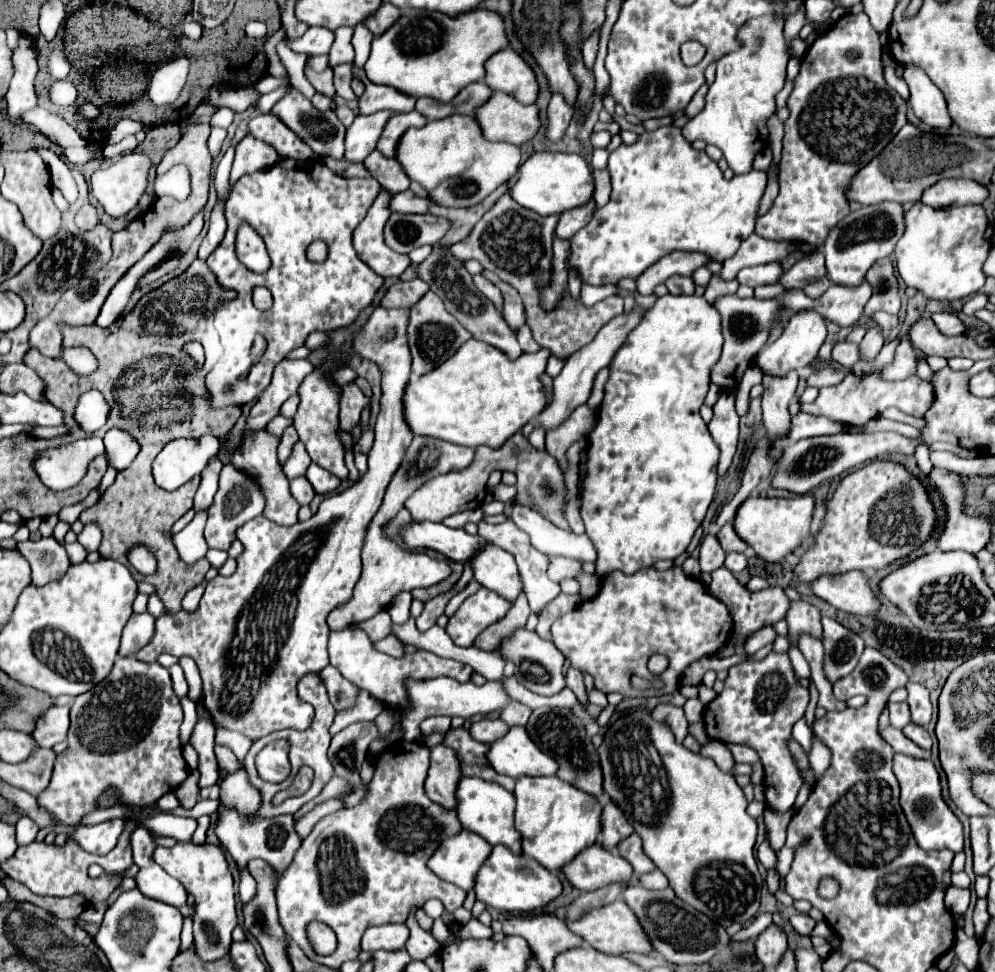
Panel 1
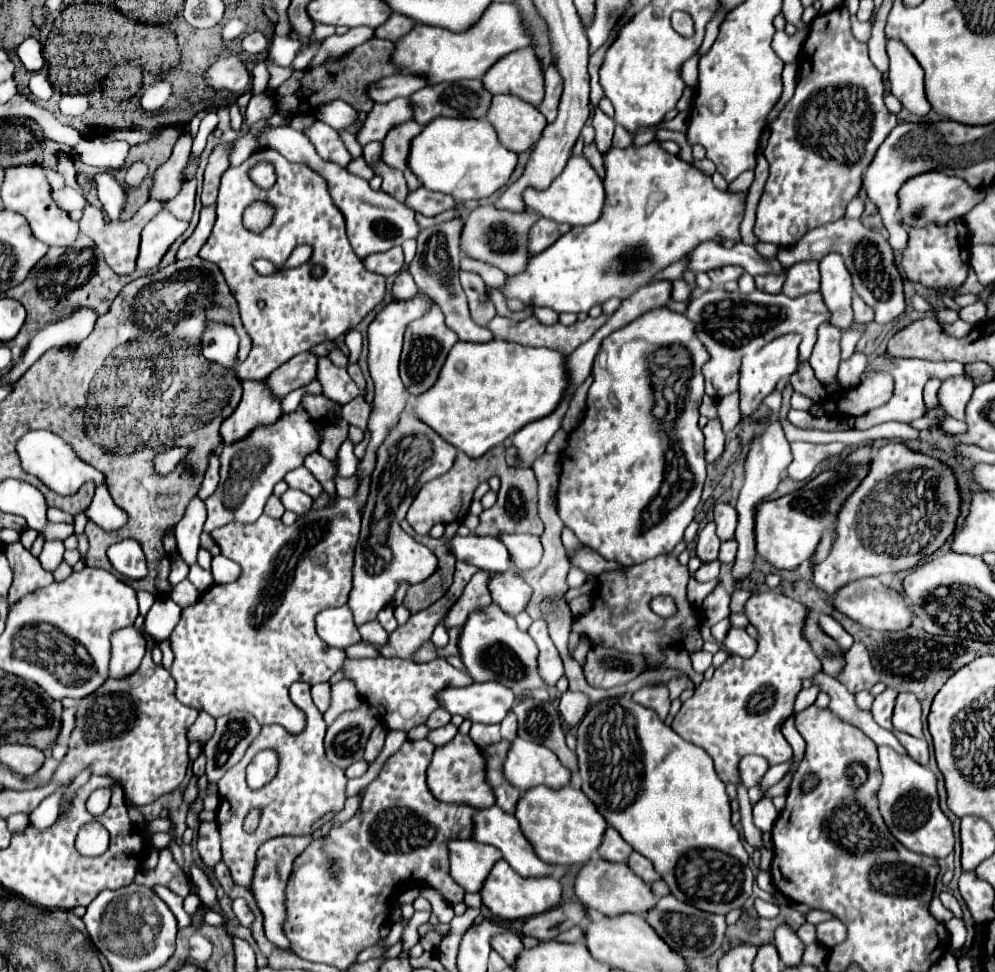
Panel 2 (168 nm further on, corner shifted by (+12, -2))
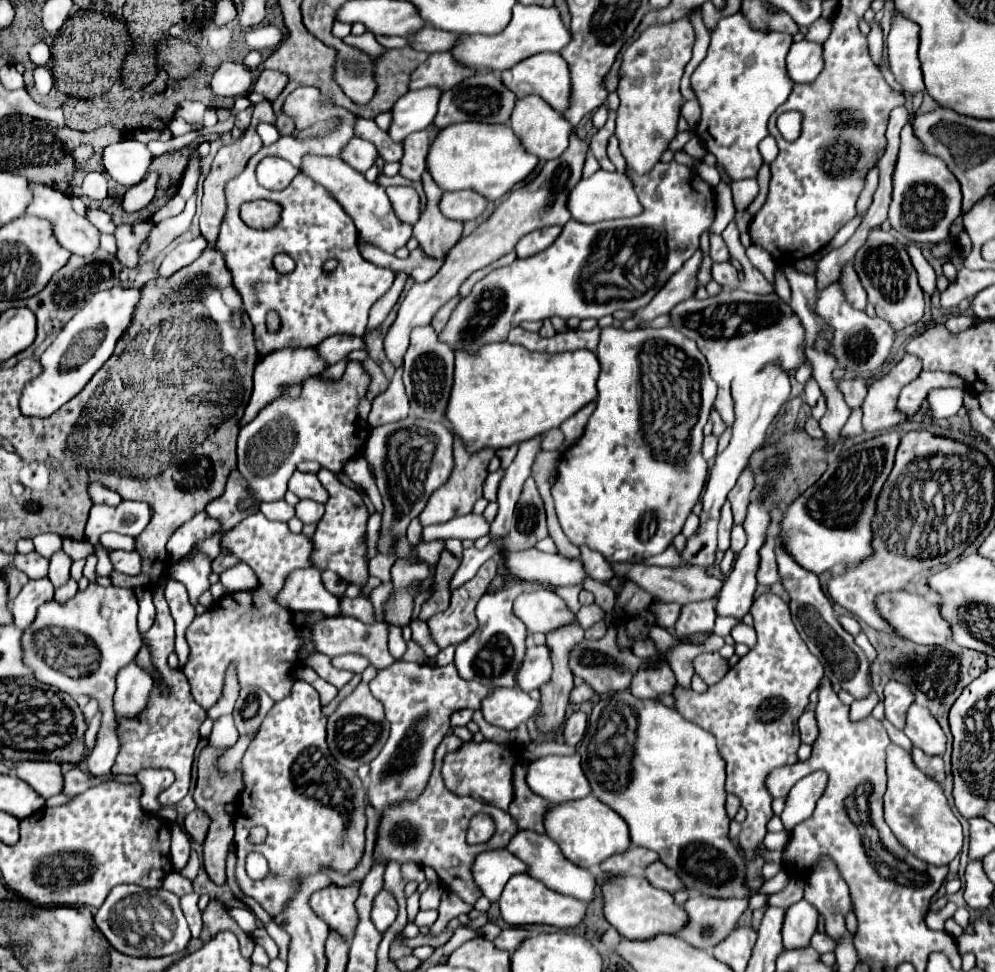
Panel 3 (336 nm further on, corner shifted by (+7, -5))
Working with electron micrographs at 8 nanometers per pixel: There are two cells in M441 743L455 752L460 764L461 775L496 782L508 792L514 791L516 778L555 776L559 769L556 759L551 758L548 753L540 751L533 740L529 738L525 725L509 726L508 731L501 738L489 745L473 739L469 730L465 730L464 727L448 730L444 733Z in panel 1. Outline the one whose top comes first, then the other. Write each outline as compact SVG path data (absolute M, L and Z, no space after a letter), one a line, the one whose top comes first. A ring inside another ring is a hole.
M525 725L509 726L508 731L501 738L489 743L485 757L489 762L489 766L497 774L515 779L519 777L555 776L557 769L559 769L556 759L551 758L551 755L548 755L548 753L540 751L536 744L533 743L533 740L529 738Z
M464 727L448 730L448 732L444 733L444 739L442 739L441 743L455 752L460 764L461 775L496 782L508 792L514 791L515 778L497 774L489 766L489 762L485 757L488 745L473 739L469 730L465 730Z

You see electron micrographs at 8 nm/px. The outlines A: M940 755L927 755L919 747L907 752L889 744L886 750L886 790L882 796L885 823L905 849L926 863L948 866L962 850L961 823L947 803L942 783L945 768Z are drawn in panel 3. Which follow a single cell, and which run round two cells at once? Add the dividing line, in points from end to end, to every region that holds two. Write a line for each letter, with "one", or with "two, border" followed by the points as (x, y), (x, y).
A: two, border (910, 752), (912, 761), (930, 778), (941, 784)

